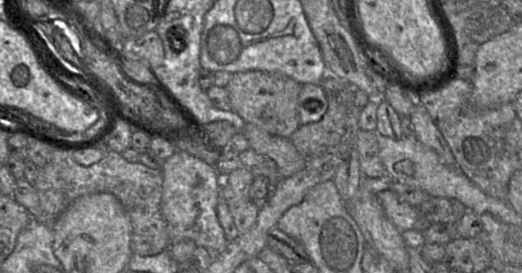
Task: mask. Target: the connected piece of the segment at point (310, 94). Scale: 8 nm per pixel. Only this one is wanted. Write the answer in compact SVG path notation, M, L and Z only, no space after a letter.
M303 84L298 96L300 125L319 121L326 113L328 101L321 84Z

